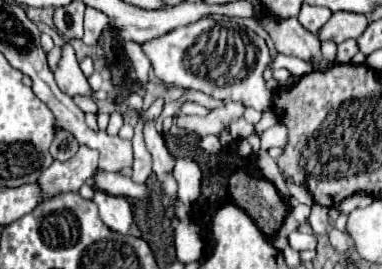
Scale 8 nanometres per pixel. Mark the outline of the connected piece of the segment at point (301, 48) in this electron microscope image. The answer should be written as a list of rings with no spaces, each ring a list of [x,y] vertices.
[[[289,18],[289,20],[257,20],[257,22],[271,36],[277,52],[301,58],[305,62],[313,60],[315,70],[325,70],[325,68],[333,66],[333,62],[323,58],[321,42],[317,40],[317,36],[307,32],[299,24],[297,18]]]

